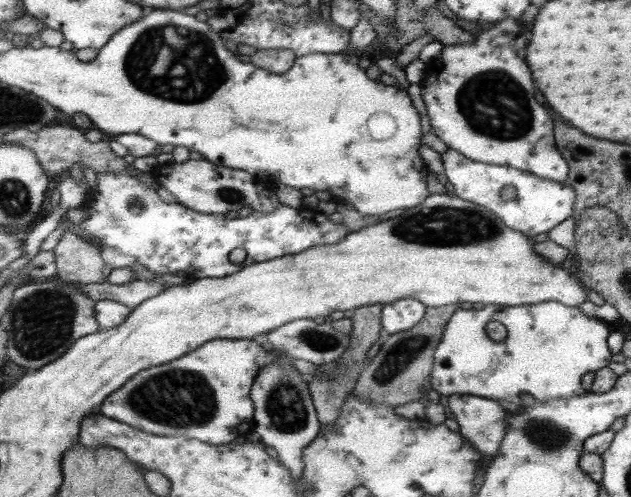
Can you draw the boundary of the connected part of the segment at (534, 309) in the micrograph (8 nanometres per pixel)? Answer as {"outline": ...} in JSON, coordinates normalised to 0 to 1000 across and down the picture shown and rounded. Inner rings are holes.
{"outline":[[[859,606],[821,618],[770,614],[767,622],[748,626],[727,618],[707,650],[700,686],[688,708],[683,785],[707,797],[745,793],[773,803],[802,803],[826,819],[830,817],[826,795],[843,797],[859,809],[922,797],[929,791],[921,775],[922,757],[935,746],[954,742],[968,728],[970,708],[960,690],[968,668],[965,648],[954,640],[932,638],[922,628],[922,620],[894,614],[886,606]],[[777,646],[792,646],[799,652],[805,670],[799,686],[788,688],[770,674],[769,658]]]}

